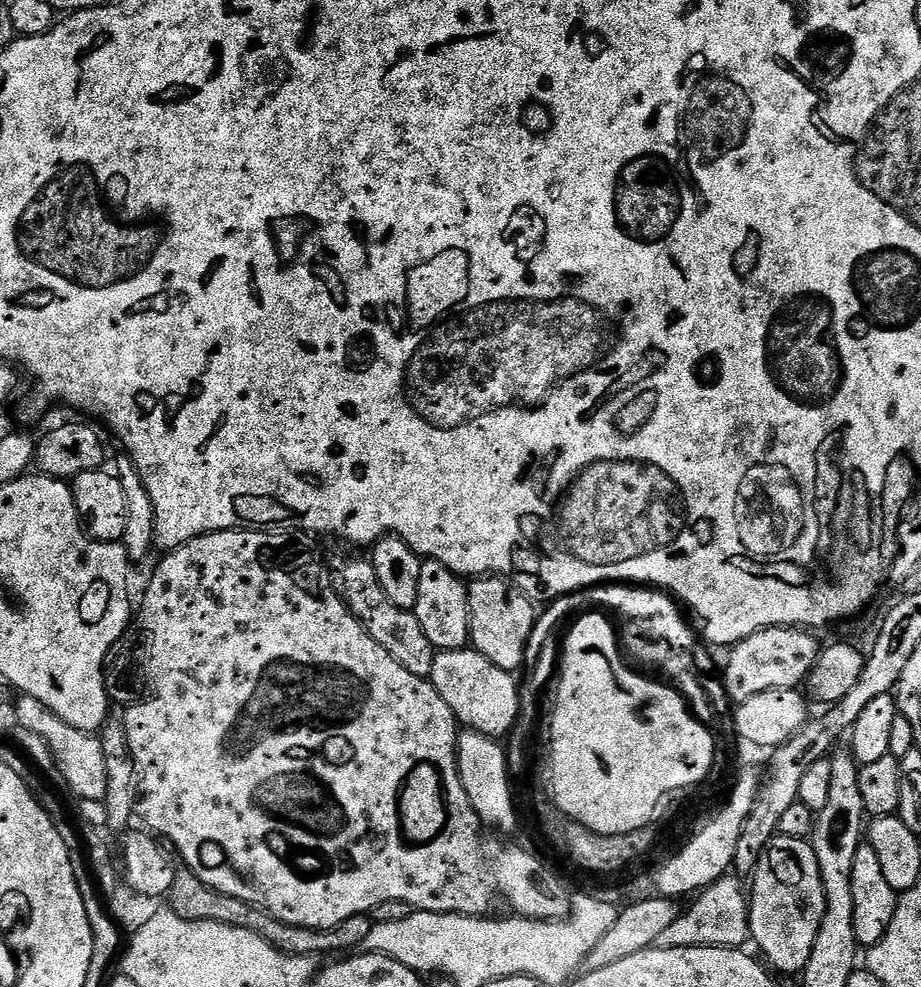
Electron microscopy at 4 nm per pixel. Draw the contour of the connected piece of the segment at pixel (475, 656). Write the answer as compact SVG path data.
M471 646L437 651L430 679L434 690L442 694L442 702L450 706L457 721L465 729L493 738L504 738L517 727L521 719L522 688L516 685L517 677L494 666L490 658Z

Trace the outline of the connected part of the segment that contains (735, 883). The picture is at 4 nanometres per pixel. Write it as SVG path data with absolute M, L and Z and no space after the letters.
M729 874L720 880L716 880L703 892L699 893L691 901L693 902L689 908L685 907L681 911L679 918L667 928L662 934L662 938L658 938L655 947L658 948L740 948L747 945L750 940L748 930L748 905L749 897L746 895L746 888L740 884L741 881L735 875Z

